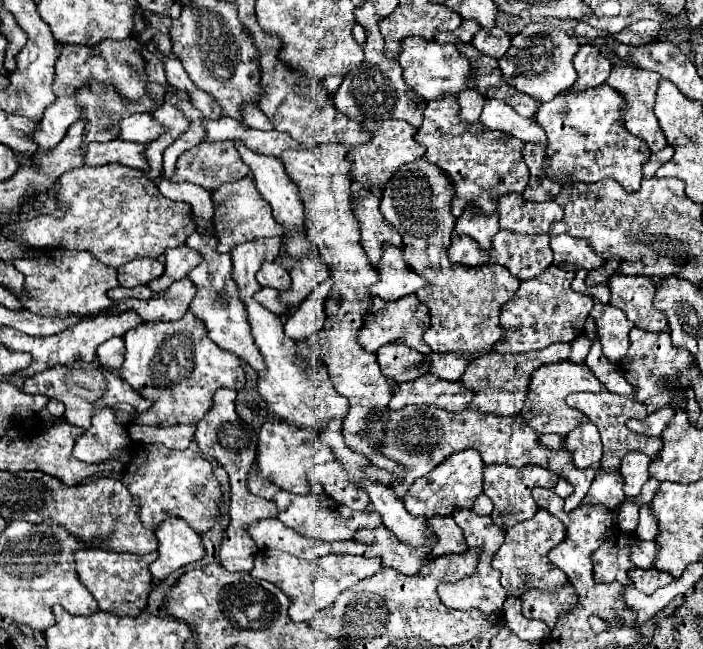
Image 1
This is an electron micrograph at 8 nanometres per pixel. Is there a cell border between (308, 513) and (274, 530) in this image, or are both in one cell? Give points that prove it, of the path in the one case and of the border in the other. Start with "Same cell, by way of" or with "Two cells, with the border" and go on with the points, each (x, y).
Two cells, with the border (278, 517), (286, 526), (295, 530), (298, 534), (307, 537), (330, 541), (331, 543), (333, 541), (352, 539)

